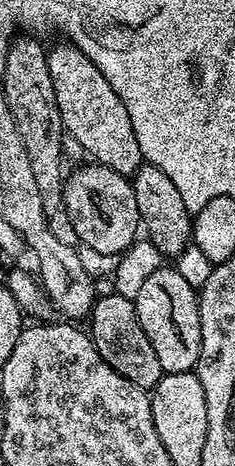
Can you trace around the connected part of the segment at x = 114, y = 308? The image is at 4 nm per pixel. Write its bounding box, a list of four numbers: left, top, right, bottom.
[91,293,165,392]

